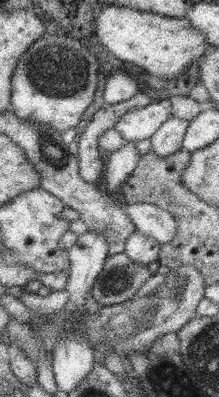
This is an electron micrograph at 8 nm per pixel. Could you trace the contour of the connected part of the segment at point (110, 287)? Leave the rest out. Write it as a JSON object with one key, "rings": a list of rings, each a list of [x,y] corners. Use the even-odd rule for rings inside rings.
{"rings":[[[125,251],[109,255],[90,294],[101,306],[117,305],[130,300],[149,277],[147,265],[133,262]]]}

